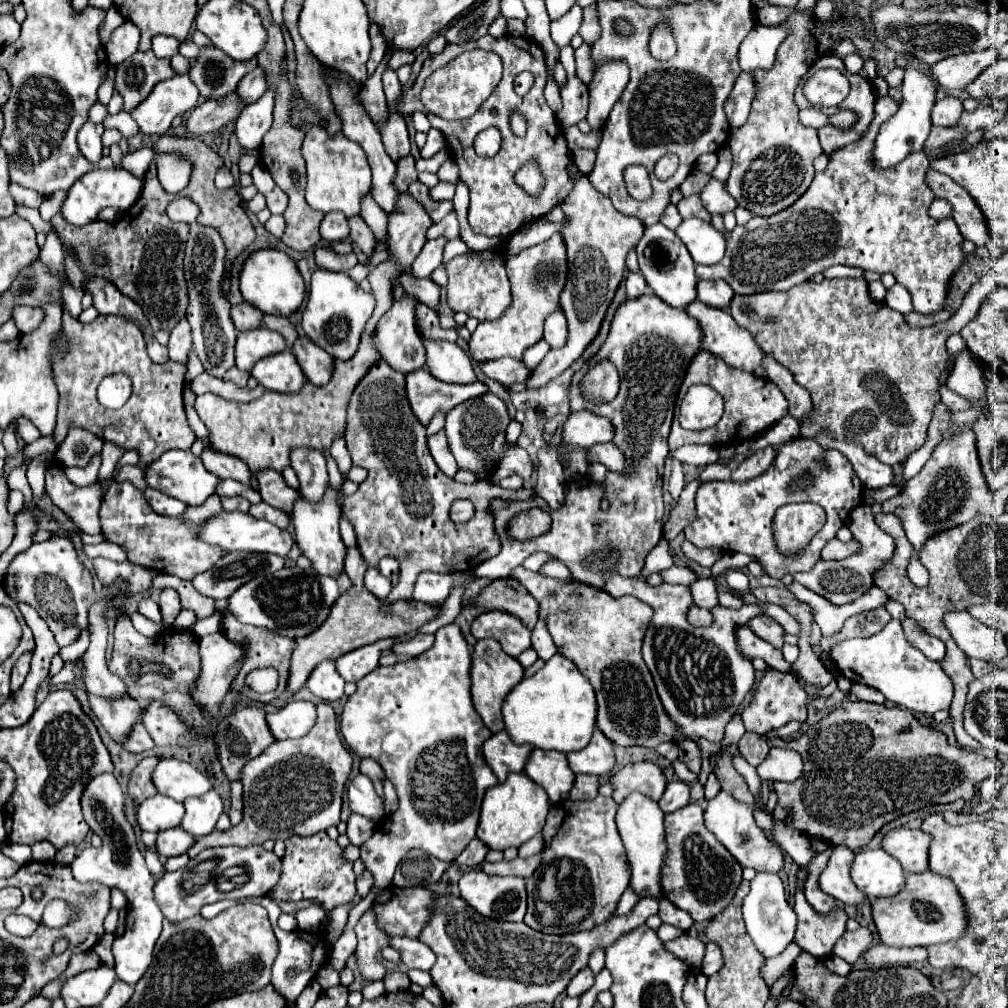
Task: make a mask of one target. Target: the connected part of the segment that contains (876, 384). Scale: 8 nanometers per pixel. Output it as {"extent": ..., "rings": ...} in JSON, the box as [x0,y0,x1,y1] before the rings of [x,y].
{"extent":[730,272,996,466],"rings":[[[992,272],[984,274],[970,288],[954,318],[922,328],[910,326],[908,322],[904,324],[906,318],[900,312],[888,308],[884,302],[874,302],[868,292],[868,282],[862,278],[824,280],[820,284],[804,282],[788,292],[736,296],[732,300],[730,314],[740,326],[756,336],[756,342],[766,354],[788,368],[800,386],[810,390],[816,410],[812,412],[812,418],[806,418],[800,424],[802,438],[814,438],[820,430],[830,430],[832,436],[846,442],[856,442],[868,448],[870,454],[876,454],[876,458],[884,464],[892,466],[896,462],[904,462],[912,450],[924,444],[932,412],[940,402],[940,378],[948,366],[948,350],[944,340],[950,334],[960,332],[960,328],[976,316],[982,300],[994,286],[996,280]]]}

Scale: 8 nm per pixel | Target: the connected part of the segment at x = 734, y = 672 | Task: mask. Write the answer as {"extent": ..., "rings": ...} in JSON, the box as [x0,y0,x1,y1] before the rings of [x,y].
{"extent":[588,540,760,744],"rings":[[[660,540],[658,546],[646,556],[642,574],[634,578],[626,578],[614,572],[618,558],[620,554],[616,552],[596,550],[588,556],[588,566],[596,568],[604,576],[604,590],[610,596],[628,594],[646,602],[654,610],[654,616],[644,636],[642,654],[646,666],[654,676],[662,706],[668,718],[676,724],[676,734],[686,734],[686,738],[694,742],[704,738],[708,742],[720,744],[726,724],[734,718],[746,694],[752,692],[756,680],[752,662],[740,658],[740,652],[736,650],[736,638],[732,634],[732,628],[736,624],[746,624],[752,616],[760,615],[760,607],[744,604],[742,608],[734,610],[718,604],[712,608],[712,624],[696,628],[688,622],[688,610],[694,606],[694,598],[688,586],[650,586],[646,582],[650,571],[660,571],[674,565],[666,540]]]}

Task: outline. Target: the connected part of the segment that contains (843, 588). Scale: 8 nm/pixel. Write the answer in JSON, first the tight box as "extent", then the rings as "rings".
{"extent":[794,504,896,606],"rings":[[[860,504],[856,510],[852,510],[846,524],[853,534],[854,540],[858,540],[858,544],[860,544],[856,554],[852,554],[844,560],[820,560],[814,566],[814,570],[794,574],[796,582],[800,582],[802,586],[814,590],[816,594],[824,596],[826,600],[830,600],[832,604],[838,604],[838,606],[854,602],[868,588],[872,588],[874,586],[874,572],[880,570],[880,566],[884,566],[888,562],[888,558],[894,556],[894,550],[896,550],[892,536],[884,534],[884,531],[876,526],[870,505]]]}

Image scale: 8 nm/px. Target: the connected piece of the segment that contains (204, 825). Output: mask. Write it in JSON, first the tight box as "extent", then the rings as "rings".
{"extent":[180,790,224,838],"rings":[[[210,790],[200,798],[184,800],[184,808],[186,808],[186,814],[180,826],[192,836],[202,838],[214,830],[220,814],[224,812],[224,802],[216,790]]]}

